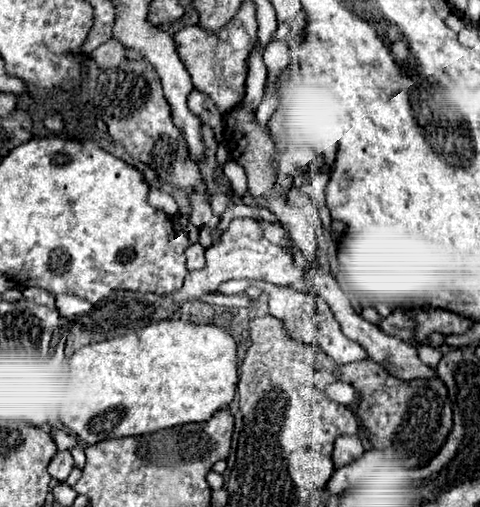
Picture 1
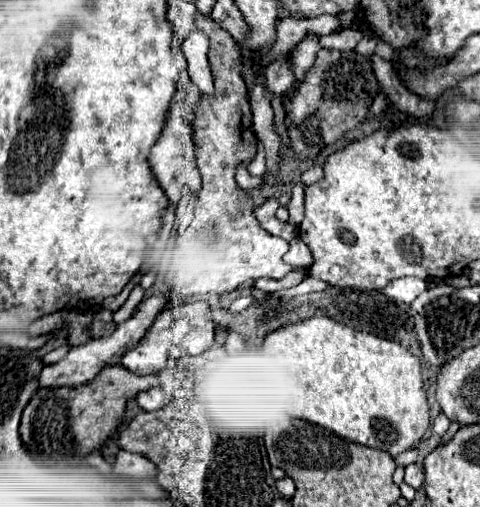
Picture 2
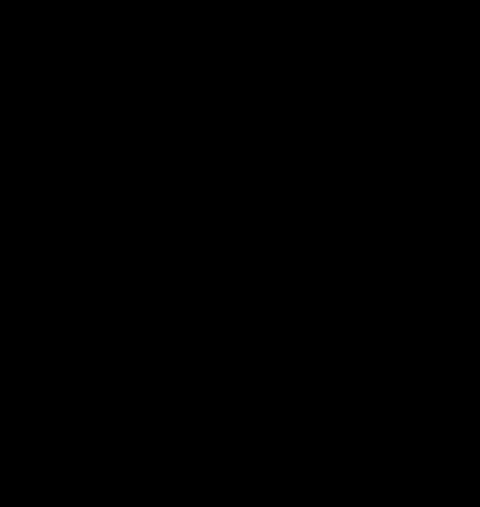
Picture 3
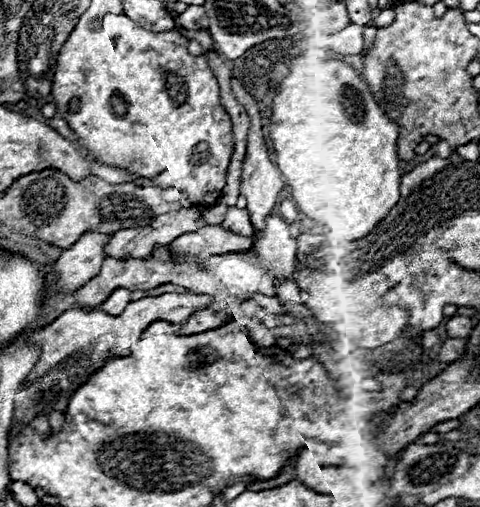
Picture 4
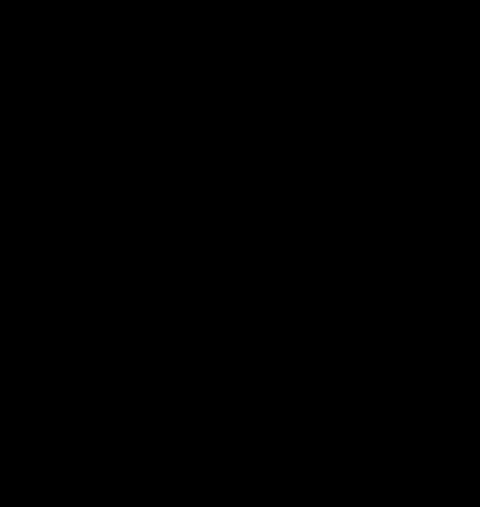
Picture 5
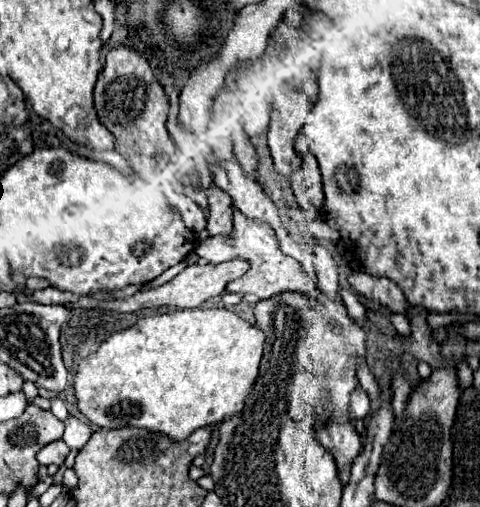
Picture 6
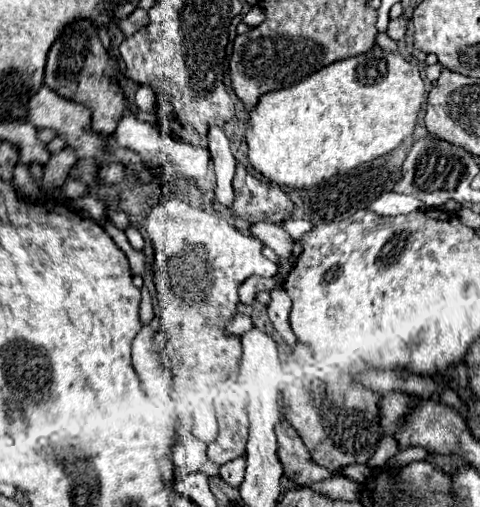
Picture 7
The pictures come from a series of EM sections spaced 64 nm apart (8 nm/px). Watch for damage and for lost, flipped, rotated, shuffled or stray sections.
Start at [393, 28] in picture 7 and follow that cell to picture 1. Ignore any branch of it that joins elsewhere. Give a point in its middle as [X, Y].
[60, 467]

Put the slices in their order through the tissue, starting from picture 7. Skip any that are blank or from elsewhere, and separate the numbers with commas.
7, 2, 1, 6, 4

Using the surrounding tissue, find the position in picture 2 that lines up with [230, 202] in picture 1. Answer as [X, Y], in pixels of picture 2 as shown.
[248, 190]

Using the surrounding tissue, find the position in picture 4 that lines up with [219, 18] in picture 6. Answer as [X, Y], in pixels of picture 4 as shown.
[3, 325]

